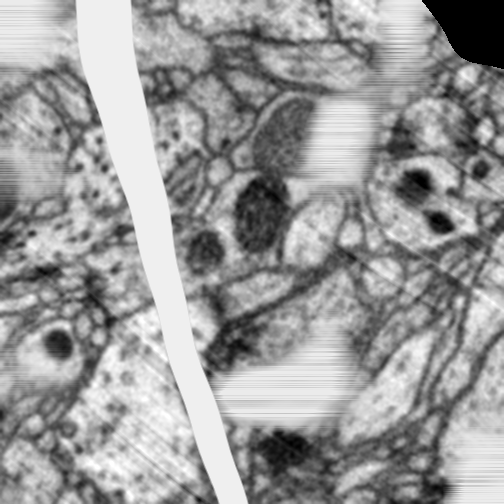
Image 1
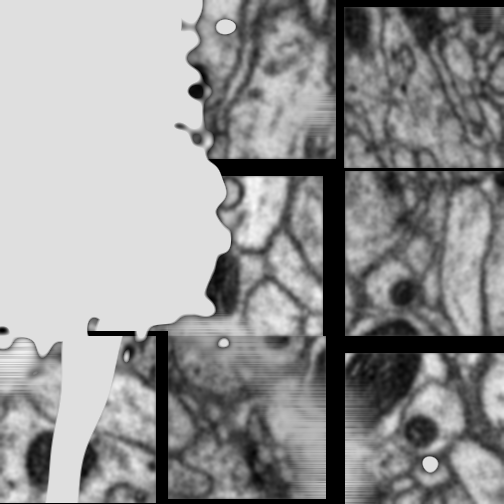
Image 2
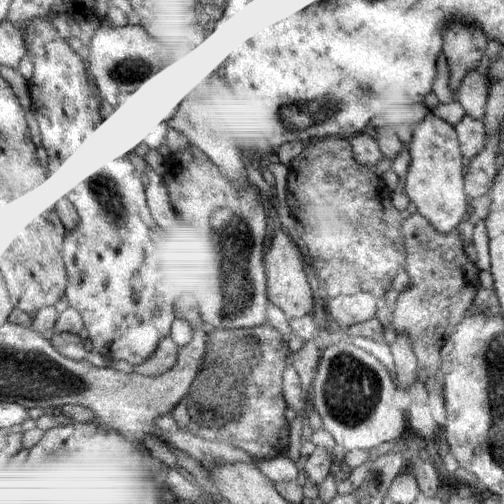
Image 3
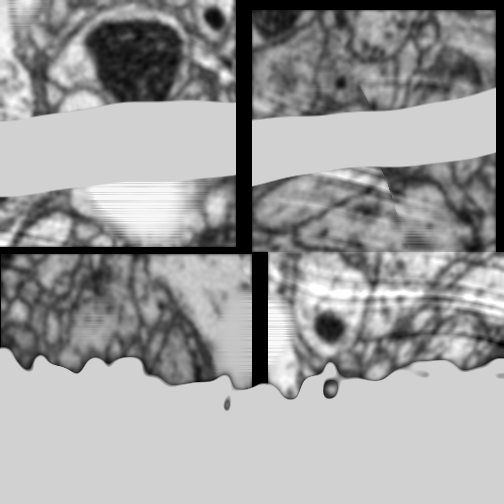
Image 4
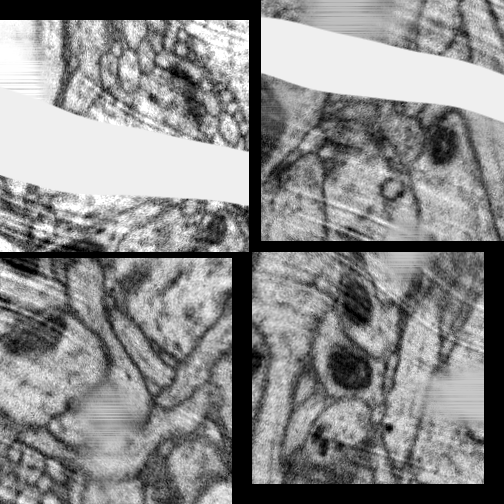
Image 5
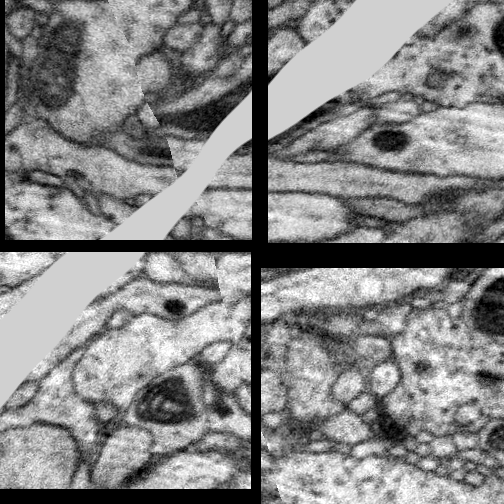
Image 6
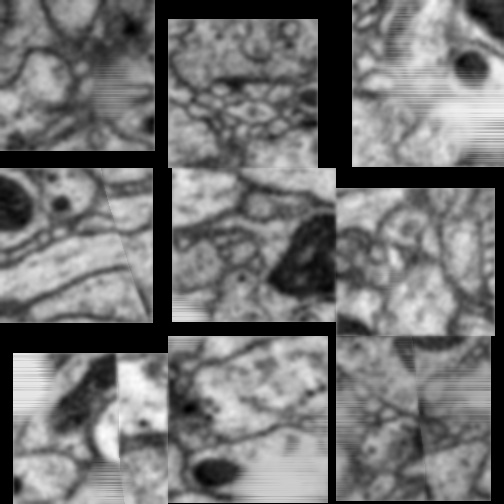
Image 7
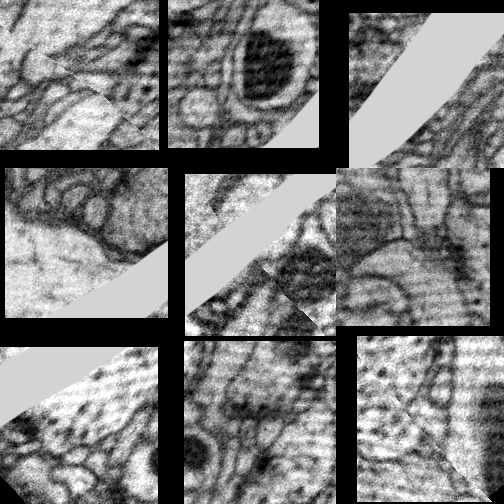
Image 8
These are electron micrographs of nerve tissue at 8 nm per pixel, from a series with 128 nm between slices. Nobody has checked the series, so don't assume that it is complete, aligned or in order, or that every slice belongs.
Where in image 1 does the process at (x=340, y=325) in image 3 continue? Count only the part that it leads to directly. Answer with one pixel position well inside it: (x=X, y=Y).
(x=383, y=276)

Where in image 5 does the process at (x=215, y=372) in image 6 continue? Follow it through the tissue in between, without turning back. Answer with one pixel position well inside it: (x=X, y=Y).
(x=301, y=420)

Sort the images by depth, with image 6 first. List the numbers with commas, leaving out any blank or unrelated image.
6, 5, 7, 2, 4, 1, 8, 3

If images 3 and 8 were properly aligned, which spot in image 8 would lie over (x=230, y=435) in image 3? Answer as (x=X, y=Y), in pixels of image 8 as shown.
(x=389, y=187)

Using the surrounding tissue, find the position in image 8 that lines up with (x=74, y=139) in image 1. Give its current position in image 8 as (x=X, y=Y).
(x=416, y=448)

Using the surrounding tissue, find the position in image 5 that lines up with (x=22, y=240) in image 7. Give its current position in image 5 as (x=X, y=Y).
(x=381, y=370)

